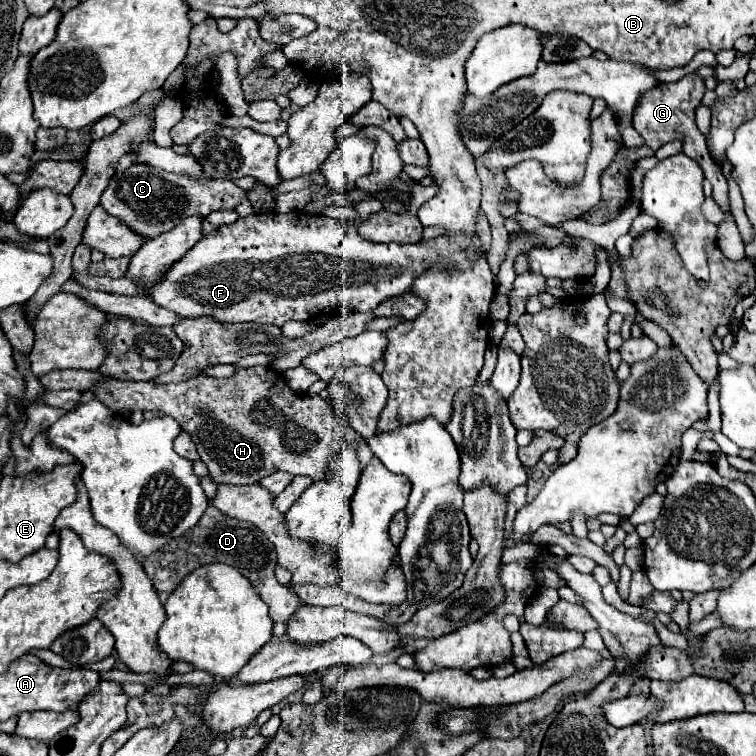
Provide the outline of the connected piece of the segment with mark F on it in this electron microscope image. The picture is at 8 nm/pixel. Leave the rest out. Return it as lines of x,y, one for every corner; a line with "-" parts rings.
249,214
229,226
219,226
213,234
203,236
153,288
147,290
147,294
155,304
185,318
209,316
221,324
259,322
283,326
289,320
303,322
323,314
337,314
339,310
373,312
383,300
409,292
413,280
417,280
421,272
427,272
429,264
433,264
439,254
445,256
445,260
453,260
457,268
469,268
473,252
477,252
477,256
485,256
479,236
453,236
453,240
449,240
449,236
437,236
419,244
375,244
363,240
357,234
355,224
319,214

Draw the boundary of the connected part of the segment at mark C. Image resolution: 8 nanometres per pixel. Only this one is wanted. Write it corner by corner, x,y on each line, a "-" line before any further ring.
137,162
131,168
127,168
125,172
119,172
119,174
115,174
115,178
109,180
109,186
101,194
99,204
109,216
117,216
131,230
135,230
139,236
143,236
145,240
151,240
151,238
167,232
169,228
175,228
177,222
181,222
187,216
203,216
205,218
213,210
231,210
241,200
247,200
247,190
237,188
233,182
227,182
227,180
193,180
189,176
173,176
173,174
161,172
159,168
153,168
149,164

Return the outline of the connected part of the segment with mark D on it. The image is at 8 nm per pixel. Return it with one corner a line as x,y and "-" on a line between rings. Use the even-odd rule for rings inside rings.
209,504
199,524
185,532
181,540
173,540
173,544
167,544
167,548
161,548
161,552
153,552
153,556
147,556
143,560
143,570
149,574
159,594
171,594
189,572
213,562
225,562
241,570
241,574
253,582
259,596
269,606
269,616
273,618
273,622
287,622
289,616
293,616
295,608
303,606
301,600
287,586
279,586
273,574
277,566
277,554
267,536
247,522
239,522
225,516
223,512
213,508
213,504

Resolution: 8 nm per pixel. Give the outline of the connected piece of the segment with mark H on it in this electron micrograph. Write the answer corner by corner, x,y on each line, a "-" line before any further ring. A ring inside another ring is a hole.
253,366
245,370
237,370
231,378
207,378
195,376
193,380
183,380
177,384
153,384
153,382
129,382
129,380
103,380
97,388
91,388
95,400
103,402
117,414
135,412
135,410
159,410
163,414
173,416
181,428
191,434
197,452
215,484
257,484
261,478
269,476
275,470
289,472
293,476
311,476
315,482
323,480
329,470
329,460
333,454
339,452
343,442
353,440
357,444
361,464
369,464
373,452
367,448
367,442
349,428
349,422
333,410
329,398
313,396
313,394
299,394
293,392
283,374
275,372
269,366

